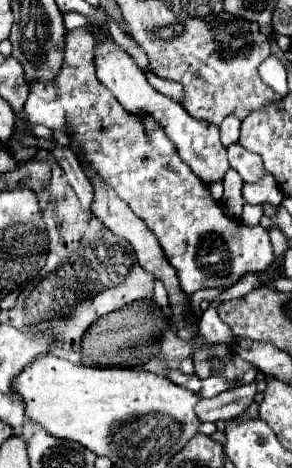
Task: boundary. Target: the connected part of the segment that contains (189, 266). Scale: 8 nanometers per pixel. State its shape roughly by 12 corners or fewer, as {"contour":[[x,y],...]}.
{"contour":[[68,31],[32,125],[62,129],[156,235],[186,295],[276,261]]}

